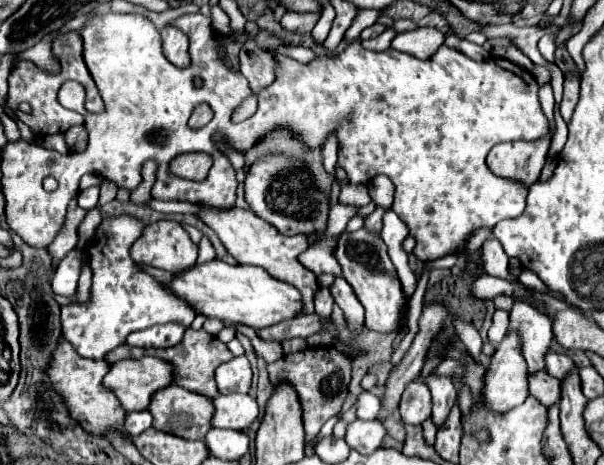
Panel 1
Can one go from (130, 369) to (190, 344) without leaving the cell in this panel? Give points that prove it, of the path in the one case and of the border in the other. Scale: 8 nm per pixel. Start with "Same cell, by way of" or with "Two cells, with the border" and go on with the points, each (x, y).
Two cells, with the border (111, 365), (128, 358), (140, 359), (144, 356), (160, 358), (160, 360), (165, 360), (173, 366), (173, 382), (171, 384)

